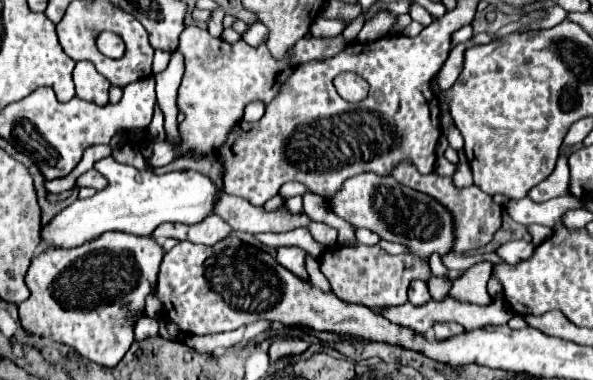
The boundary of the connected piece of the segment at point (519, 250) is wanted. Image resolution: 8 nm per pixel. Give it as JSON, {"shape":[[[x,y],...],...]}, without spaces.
{"shape":[[[514,240],[514,242],[506,242],[498,248],[498,254],[502,256],[502,260],[506,264],[518,264],[526,258],[532,256],[532,252],[536,250],[534,242],[526,242],[526,240]]]}

